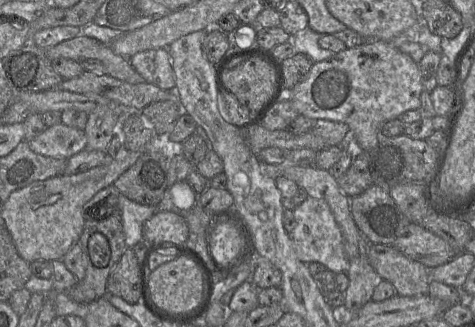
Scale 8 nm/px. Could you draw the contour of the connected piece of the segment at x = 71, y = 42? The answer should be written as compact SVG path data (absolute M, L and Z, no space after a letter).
M83 34L50 47L45 50L45 53L50 60L66 58L76 61L83 67L84 71L91 71L97 75L109 75L130 84L145 82L144 78L131 66L127 58L116 54L110 45L103 44Z

